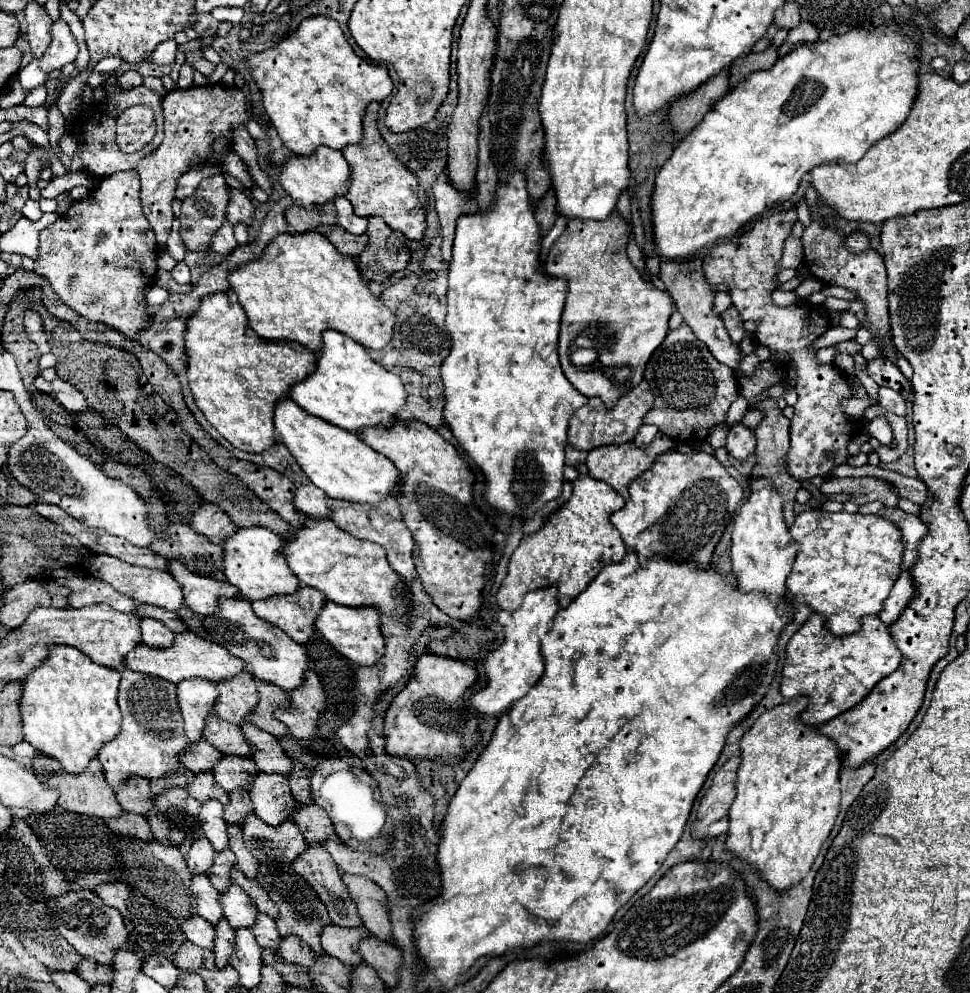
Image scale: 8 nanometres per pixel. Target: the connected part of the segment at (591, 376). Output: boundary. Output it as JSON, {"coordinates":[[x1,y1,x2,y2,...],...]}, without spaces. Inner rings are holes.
{"coordinates":[[613,211,605,221,583,221,569,219,563,235,551,245,551,251,545,259,545,271,553,277,565,277,569,291,565,299,565,309,561,317,559,331,559,361,565,377,573,383,573,387,585,397,601,397,607,405,613,405,623,393,631,387,637,387,643,381,643,369,651,357,651,353,661,345,669,331,669,317,673,313,673,299,667,291,661,291,647,283,629,261,625,249,629,243,631,227,629,223],[579,339,589,341,589,347,595,347,597,359,587,367,575,367,569,359,569,349]]}

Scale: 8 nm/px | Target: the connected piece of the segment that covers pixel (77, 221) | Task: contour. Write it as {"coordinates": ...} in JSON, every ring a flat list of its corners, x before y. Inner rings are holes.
{"coordinates":[[119,171,119,173,115,173,115,175,105,177,105,179,99,183,99,187,93,189,91,195,89,195,85,201,75,201,75,203,71,205,71,209,69,209,65,215,61,215,53,225,49,225,47,229,43,229,43,231,41,231,41,259,35,261,35,269,33,269,33,271,39,273,39,275,43,275,45,279,49,279,49,283,51,283,53,289,55,289,55,293,57,293,71,309,75,309,79,315,87,317,89,321,103,321,103,323,107,323,107,325,119,329,119,331,121,331,123,335,127,335,129,339,133,339,139,331,147,329,147,327,151,325,151,319,153,319,151,315,153,315,153,311,151,311,149,305,145,303,143,291,145,291,145,287,149,287,149,285,155,283,153,277,157,275,157,241,155,241,155,233,153,233,153,229,151,229,151,225,149,225,149,221,145,219,143,209,141,209,141,199,139,199,139,175,137,175,137,171]]}

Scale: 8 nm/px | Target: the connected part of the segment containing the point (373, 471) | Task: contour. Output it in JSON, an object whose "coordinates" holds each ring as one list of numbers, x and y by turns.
{"coordinates":[[285,399,275,407,275,429,279,441,291,451,305,475,331,499,355,503,379,503,399,485,397,467,381,453,371,449,359,435,337,429,323,419,309,415,295,401]]}

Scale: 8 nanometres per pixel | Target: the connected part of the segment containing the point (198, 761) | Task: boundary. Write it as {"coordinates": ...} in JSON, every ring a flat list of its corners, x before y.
{"coordinates":[[199,741,199,745,191,745,187,753,183,753,183,765,193,773,213,771,215,765,221,761,223,753,217,751,209,741]]}

